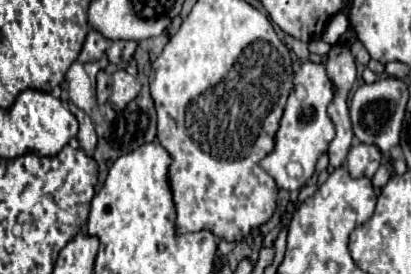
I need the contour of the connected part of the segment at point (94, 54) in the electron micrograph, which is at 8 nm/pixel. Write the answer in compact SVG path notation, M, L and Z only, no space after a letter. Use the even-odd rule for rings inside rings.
M91 29L91 31L87 33L87 39L85 39L85 43L83 43L83 49L81 49L77 61L79 61L79 63L99 61L99 59L103 57L107 45L109 45L109 41L107 41L101 33L97 33L97 31Z

